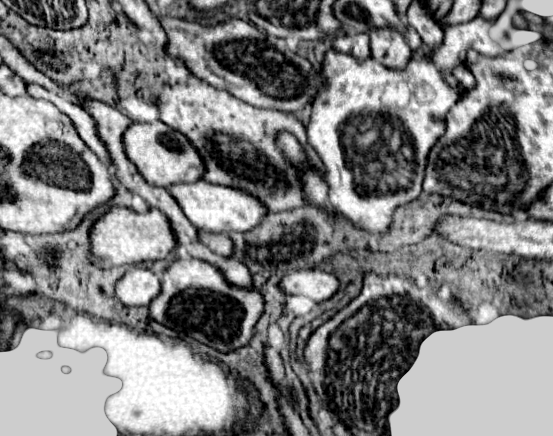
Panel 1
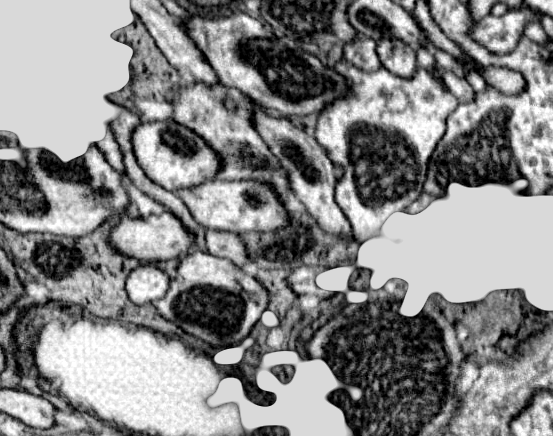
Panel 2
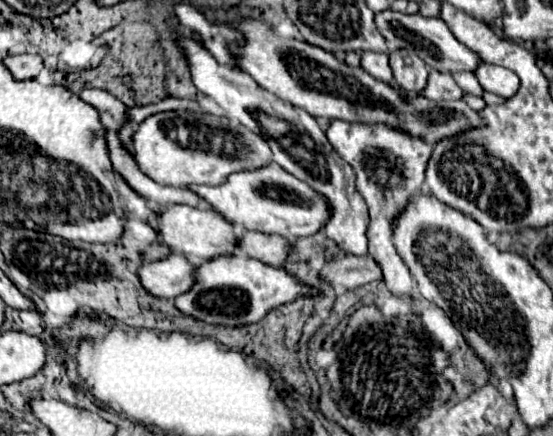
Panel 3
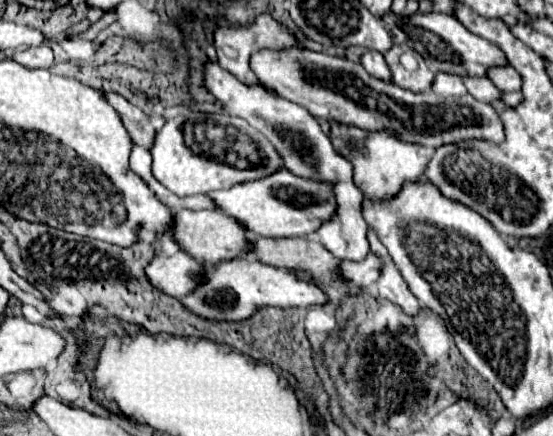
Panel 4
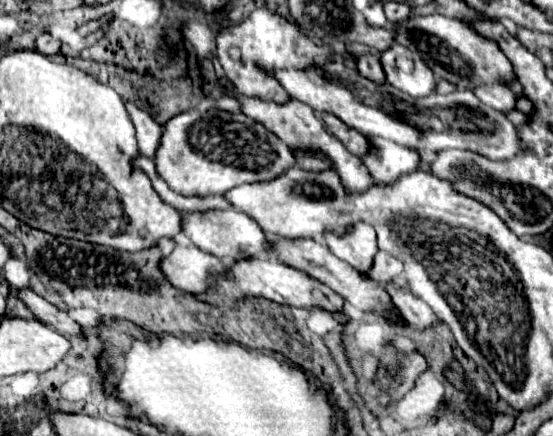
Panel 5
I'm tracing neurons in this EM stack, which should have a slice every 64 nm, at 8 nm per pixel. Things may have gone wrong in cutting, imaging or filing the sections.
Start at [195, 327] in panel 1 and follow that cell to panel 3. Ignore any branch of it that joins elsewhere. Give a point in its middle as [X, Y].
[233, 291]

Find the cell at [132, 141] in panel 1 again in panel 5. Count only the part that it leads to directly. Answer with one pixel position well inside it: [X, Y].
[203, 154]

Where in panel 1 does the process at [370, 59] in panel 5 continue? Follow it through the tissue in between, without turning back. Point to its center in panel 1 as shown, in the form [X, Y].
[358, 45]

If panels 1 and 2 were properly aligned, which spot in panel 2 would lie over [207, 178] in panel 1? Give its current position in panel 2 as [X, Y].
[209, 179]

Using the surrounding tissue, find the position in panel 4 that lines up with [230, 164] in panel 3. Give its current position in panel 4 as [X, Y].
[232, 170]

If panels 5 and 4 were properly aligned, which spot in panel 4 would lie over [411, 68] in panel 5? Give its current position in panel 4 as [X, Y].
[418, 68]

